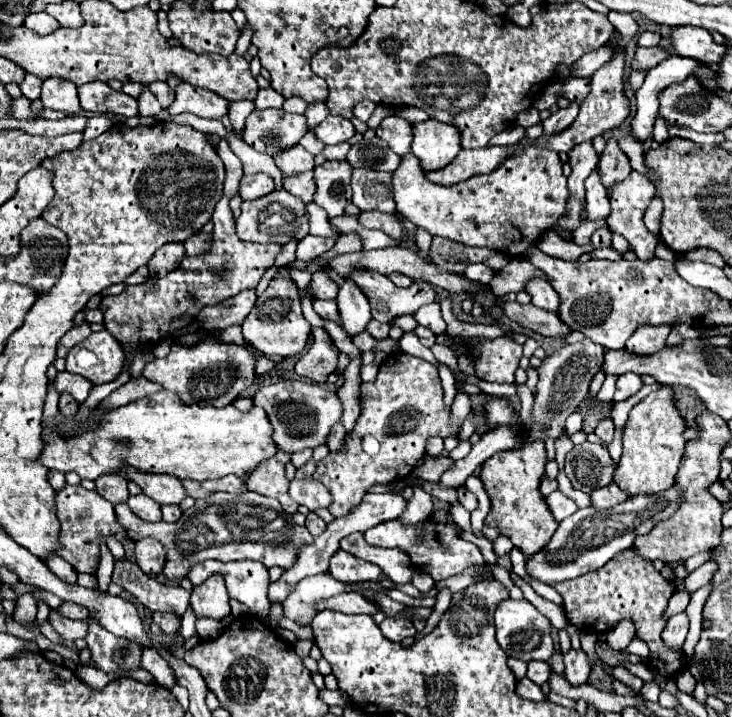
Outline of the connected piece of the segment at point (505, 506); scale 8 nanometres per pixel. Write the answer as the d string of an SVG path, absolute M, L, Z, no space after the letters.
M537 440L521 450L497 452L497 456L491 456L483 464L479 474L485 492L491 500L491 512L487 514L485 524L497 528L501 536L511 538L513 546L523 552L525 560L529 560L529 556L535 556L541 548L545 548L545 544L549 544L553 532L559 526L559 522L549 512L549 506L545 504L545 496L539 492L541 478L545 476L545 462L545 444Z

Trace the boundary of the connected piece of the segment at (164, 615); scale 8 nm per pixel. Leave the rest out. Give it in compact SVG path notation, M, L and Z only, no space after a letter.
M155 612L153 622L159 624L161 630L167 632L167 634L175 634L179 630L179 626L181 626L181 618L177 614L173 614L173 612Z

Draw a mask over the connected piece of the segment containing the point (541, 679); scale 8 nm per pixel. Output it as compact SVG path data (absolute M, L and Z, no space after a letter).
M529 662L529 670L527 670L529 680L543 686L549 680L549 676L551 676L551 668L547 662Z

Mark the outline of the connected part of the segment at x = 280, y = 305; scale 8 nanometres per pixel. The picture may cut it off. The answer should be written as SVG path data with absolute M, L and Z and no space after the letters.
M275 276L267 290L257 298L253 310L243 322L243 338L267 356L297 356L311 336L311 324L301 310L301 290L289 276Z

